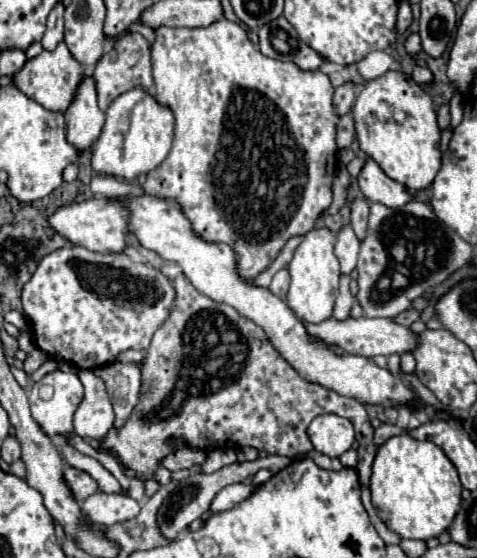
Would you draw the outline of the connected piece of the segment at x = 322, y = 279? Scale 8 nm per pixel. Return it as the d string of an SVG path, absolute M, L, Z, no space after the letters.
M311 229L303 243L297 247L291 263L287 265L291 273L291 285L287 293L287 305L293 309L293 313L303 321L303 323L321 323L331 317L333 313L333 303L339 291L339 261L333 253L337 235L327 229Z

